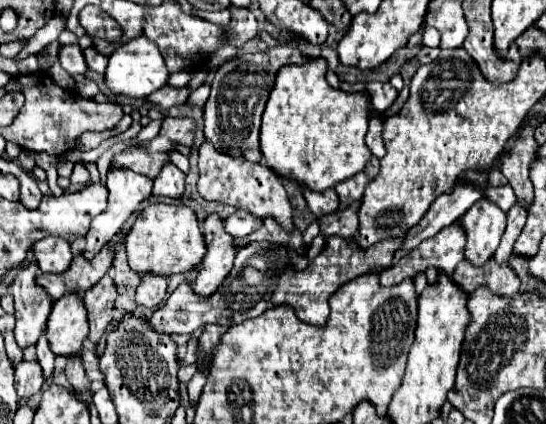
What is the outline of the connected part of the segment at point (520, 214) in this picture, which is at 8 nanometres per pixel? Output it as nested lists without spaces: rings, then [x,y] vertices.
[[[515,204],[506,213],[507,226],[503,238],[501,238],[501,244],[499,244],[499,250],[493,254],[493,260],[497,260],[499,264],[505,264],[511,256],[511,250],[513,250],[513,244],[517,240],[517,236],[521,234],[523,226],[525,226],[525,220],[527,220],[527,211],[519,204]]]

